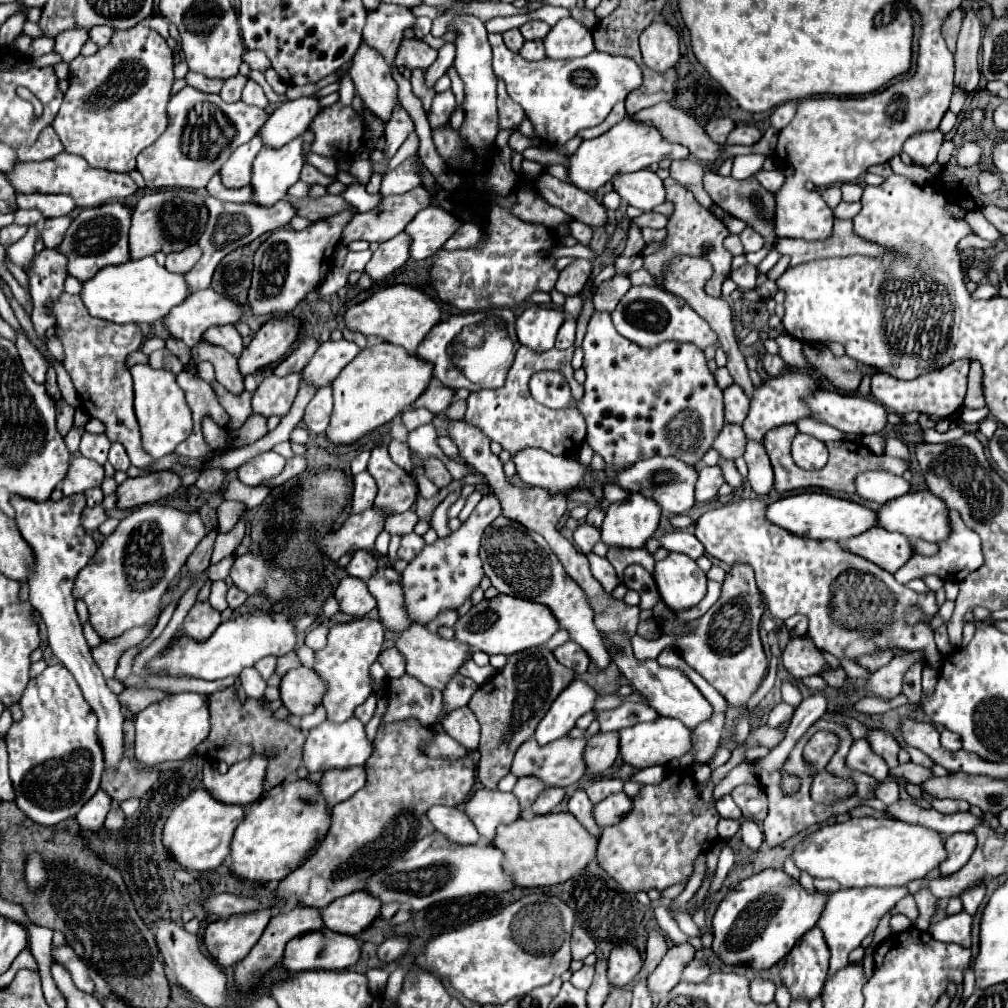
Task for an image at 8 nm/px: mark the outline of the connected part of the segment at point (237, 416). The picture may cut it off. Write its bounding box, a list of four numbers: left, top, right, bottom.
[212,381,252,429]

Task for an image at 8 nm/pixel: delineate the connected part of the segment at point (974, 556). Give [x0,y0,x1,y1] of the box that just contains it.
[894,511,984,583]

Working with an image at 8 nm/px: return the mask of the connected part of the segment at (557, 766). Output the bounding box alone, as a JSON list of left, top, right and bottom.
[512,745,586,787]

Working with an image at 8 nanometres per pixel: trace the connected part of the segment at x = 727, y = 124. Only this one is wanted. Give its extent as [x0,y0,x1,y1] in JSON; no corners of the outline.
[706,117,734,145]

